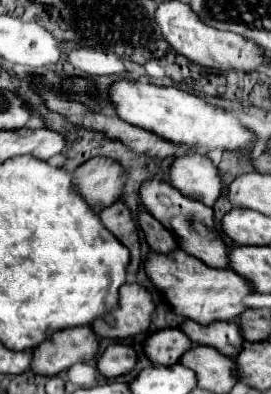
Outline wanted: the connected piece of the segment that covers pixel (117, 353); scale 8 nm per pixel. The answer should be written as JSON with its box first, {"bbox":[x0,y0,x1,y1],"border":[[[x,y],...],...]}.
{"bbox":[97,343,137,377],"border":[[[113,343],[105,349],[105,353],[97,361],[97,369],[107,377],[119,377],[129,373],[137,365],[137,351],[129,345]]]}

